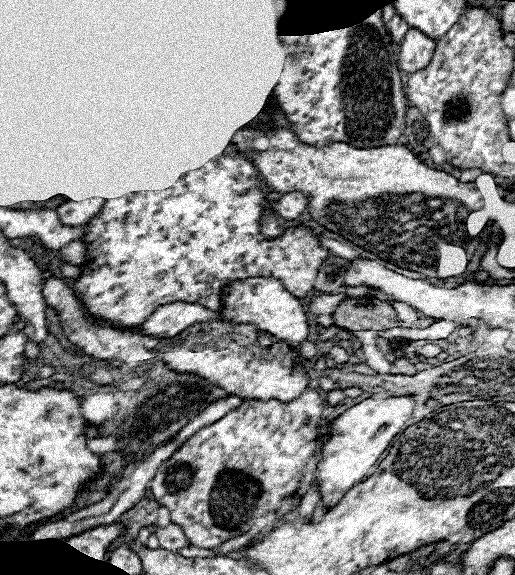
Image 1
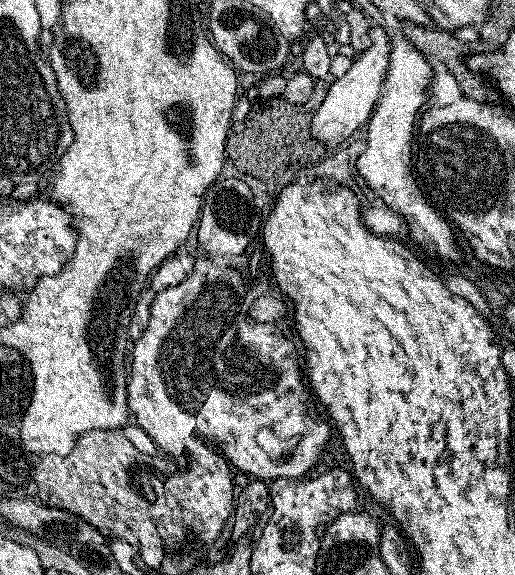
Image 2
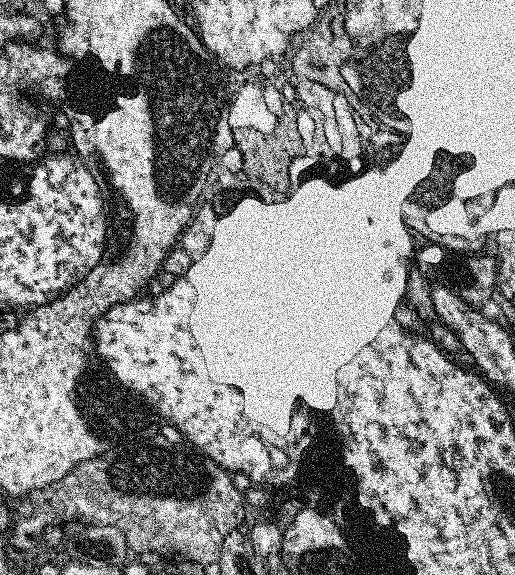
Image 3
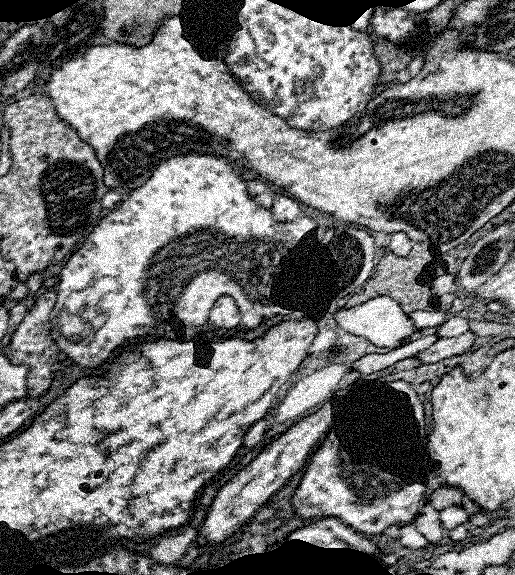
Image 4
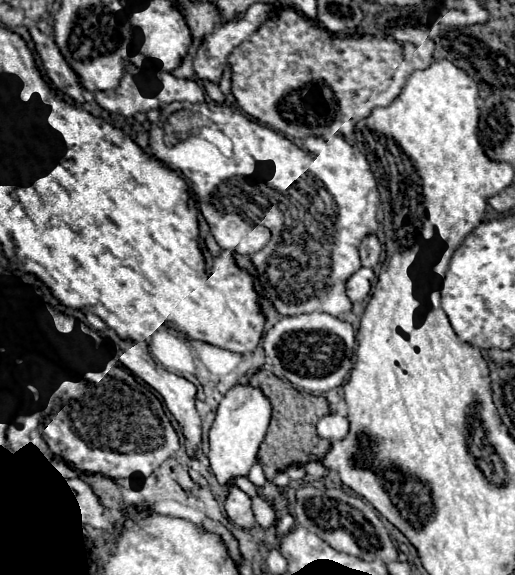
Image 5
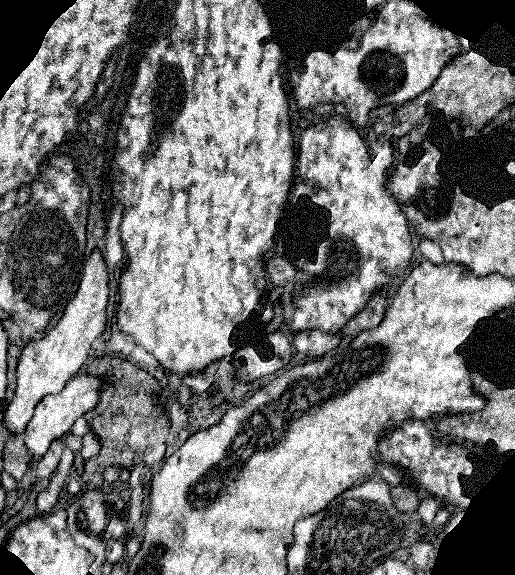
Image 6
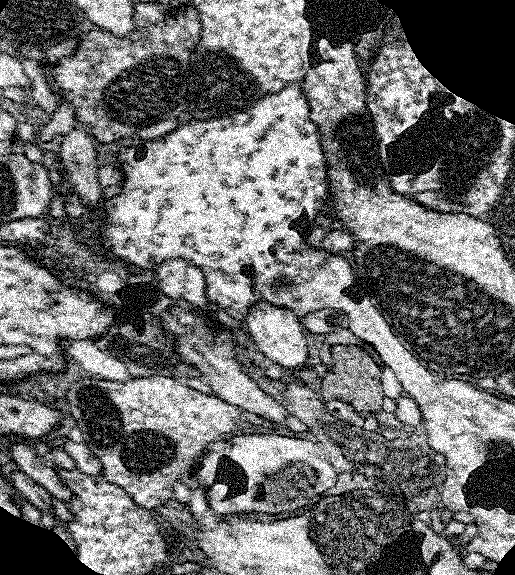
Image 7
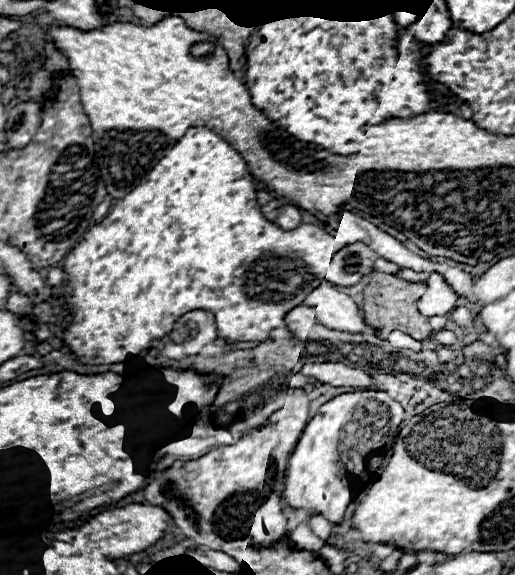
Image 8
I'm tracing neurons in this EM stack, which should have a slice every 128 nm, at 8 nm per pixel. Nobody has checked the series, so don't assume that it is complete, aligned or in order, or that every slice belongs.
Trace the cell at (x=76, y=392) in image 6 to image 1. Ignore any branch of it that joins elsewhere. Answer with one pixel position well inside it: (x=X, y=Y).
(x=263, y=302)

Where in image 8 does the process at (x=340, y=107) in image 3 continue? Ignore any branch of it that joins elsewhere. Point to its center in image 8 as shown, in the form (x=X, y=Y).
(x=343, y=376)

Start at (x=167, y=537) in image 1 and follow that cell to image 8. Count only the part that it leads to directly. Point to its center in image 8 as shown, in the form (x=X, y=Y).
(x=217, y=560)

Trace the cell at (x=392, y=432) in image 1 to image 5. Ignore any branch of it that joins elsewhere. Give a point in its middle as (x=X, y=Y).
(x=110, y=423)

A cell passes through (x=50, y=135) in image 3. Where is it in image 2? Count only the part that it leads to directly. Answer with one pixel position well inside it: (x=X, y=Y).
(x=1, y=186)

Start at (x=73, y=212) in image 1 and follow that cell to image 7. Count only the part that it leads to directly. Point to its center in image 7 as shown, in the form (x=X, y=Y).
(x=157, y=131)

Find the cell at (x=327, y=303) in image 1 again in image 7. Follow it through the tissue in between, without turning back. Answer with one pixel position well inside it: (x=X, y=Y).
(x=342, y=336)

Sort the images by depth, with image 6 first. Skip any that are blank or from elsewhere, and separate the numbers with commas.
6, 2, 5, 4, 3, 8, 7, 1

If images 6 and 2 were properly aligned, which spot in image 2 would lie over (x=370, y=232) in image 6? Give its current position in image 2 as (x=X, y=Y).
(x=186, y=418)

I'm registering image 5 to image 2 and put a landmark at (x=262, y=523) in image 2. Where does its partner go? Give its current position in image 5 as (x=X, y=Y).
(x=195, y=63)

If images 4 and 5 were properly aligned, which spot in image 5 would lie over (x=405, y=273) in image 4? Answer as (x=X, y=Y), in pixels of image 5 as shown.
(x=302, y=425)

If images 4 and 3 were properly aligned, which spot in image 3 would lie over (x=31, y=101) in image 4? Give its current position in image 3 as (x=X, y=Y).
(x=37, y=497)

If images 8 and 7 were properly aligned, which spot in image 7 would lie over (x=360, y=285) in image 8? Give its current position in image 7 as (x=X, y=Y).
(x=329, y=344)

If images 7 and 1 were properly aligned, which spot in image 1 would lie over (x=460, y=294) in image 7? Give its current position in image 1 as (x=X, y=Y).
(x=419, y=208)

